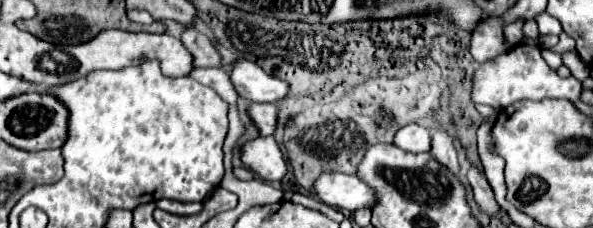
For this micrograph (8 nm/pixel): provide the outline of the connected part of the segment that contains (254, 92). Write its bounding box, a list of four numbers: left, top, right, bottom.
[231,60,289,102]

